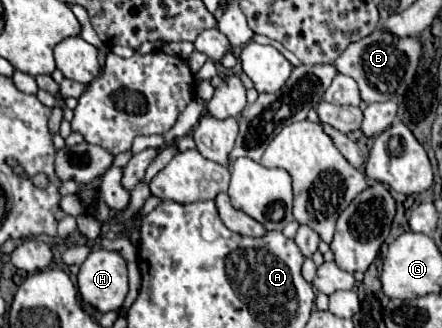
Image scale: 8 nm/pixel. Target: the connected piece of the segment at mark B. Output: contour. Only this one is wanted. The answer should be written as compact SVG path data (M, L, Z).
M383 29L373 31L369 37L351 43L345 53L335 61L335 67L339 73L349 75L357 81L361 99L365 103L379 103L379 101L391 101L401 97L407 87L411 85L421 55L421 41L415 37L399 39Z

